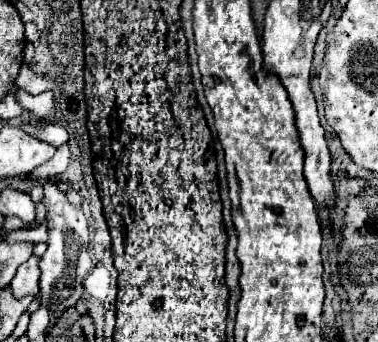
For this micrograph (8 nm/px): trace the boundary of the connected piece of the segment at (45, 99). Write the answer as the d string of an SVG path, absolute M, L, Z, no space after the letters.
M20 89L18 101L22 103L24 109L34 113L36 117L48 117L54 111L54 93L52 91L44 91L40 95L28 95Z

